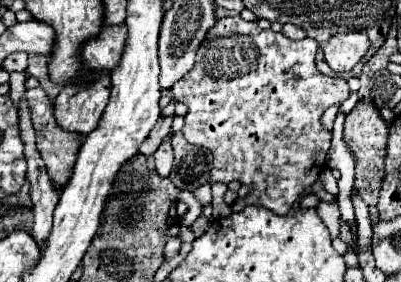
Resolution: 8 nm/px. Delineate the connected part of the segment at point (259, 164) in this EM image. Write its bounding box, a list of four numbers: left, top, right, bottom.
[171,17,349,215]

